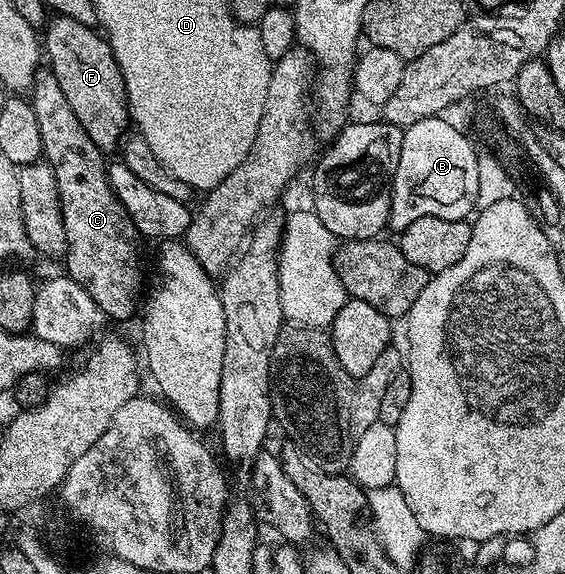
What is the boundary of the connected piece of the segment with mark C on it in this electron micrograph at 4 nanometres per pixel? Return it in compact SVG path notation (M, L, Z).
M50 68L35 71L29 101L33 116L37 116L37 129L41 132L43 158L57 182L67 241L66 277L81 284L81 288L97 300L108 319L131 318L135 310L137 314L144 289L143 274L139 271L140 239L131 217L109 184L108 163L103 162L104 151L95 146L93 140L89 140L89 132L81 128L81 120L77 120L73 108L69 108L69 100L65 100L65 92L61 92L61 84L57 84L57 76L53 76Z

